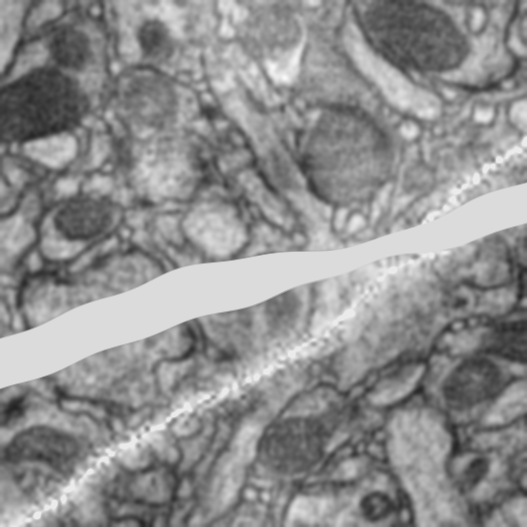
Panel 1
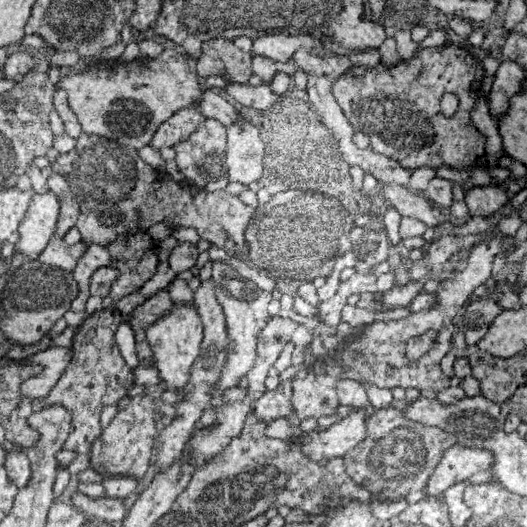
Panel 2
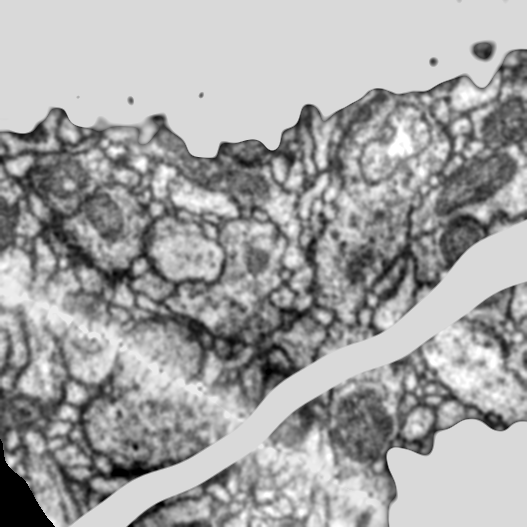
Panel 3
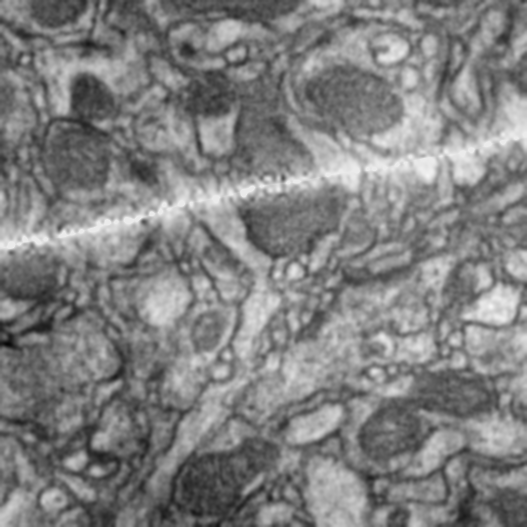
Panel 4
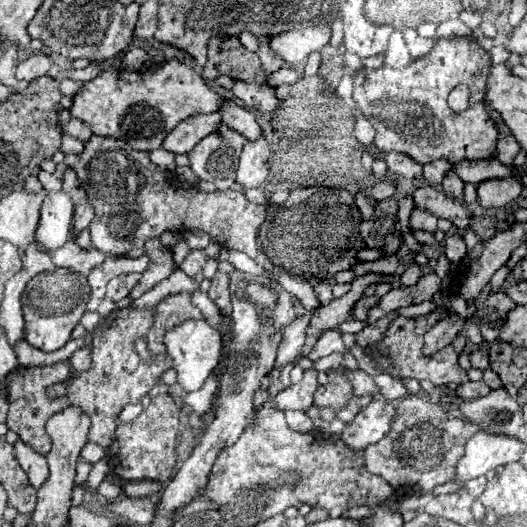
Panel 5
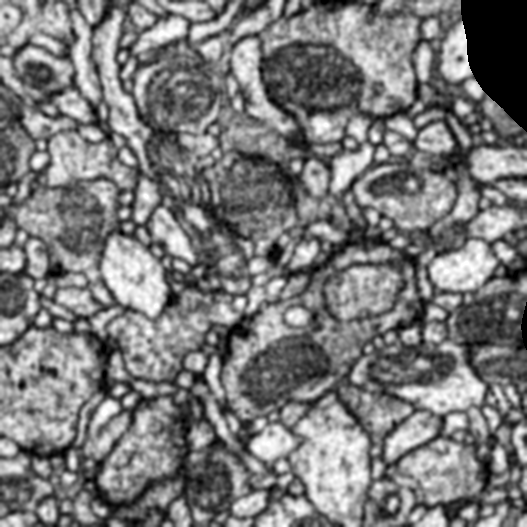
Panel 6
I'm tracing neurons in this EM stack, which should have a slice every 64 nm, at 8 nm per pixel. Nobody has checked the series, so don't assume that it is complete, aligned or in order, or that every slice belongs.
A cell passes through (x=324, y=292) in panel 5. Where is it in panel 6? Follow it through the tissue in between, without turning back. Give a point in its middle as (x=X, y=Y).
(x=256, y=265)

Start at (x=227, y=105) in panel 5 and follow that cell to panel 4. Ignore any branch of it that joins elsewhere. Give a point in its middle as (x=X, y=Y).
(x=174, y=77)

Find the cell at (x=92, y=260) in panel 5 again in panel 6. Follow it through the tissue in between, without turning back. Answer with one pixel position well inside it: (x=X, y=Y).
(x=12, y=259)

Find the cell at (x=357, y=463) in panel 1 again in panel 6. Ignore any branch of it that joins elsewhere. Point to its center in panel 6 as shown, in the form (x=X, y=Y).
(x=257, y=501)

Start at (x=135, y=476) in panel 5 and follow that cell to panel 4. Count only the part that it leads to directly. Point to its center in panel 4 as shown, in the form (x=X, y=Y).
(x=115, y=428)

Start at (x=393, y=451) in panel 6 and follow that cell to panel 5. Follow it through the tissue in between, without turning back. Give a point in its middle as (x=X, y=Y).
(x=483, y=452)

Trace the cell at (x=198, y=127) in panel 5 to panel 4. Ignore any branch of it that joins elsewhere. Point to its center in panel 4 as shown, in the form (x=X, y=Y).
(x=151, y=98)

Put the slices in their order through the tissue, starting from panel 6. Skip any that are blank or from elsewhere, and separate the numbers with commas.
6, 3, 1, 4, 2, 5

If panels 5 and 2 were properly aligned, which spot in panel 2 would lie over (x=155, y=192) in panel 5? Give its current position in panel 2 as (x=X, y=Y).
(x=144, y=190)

